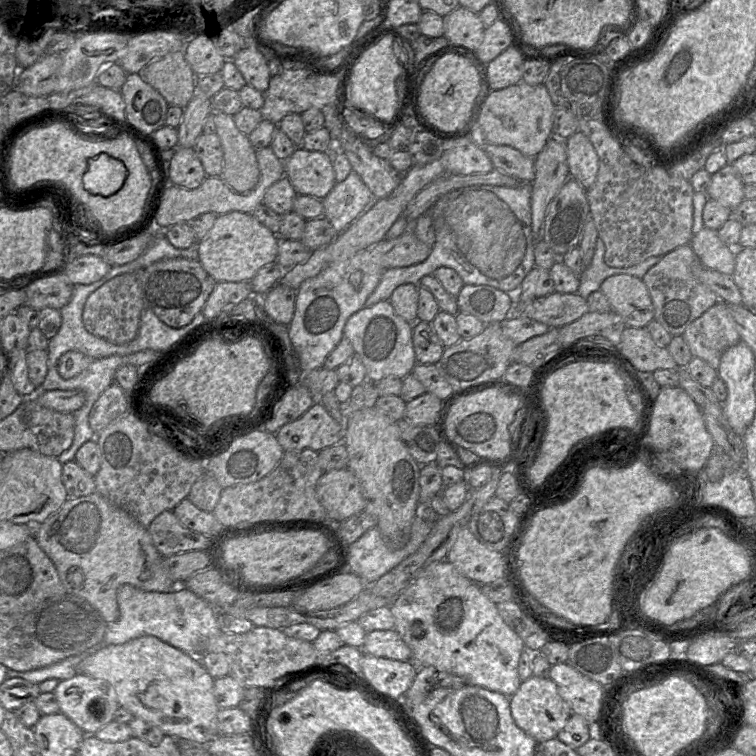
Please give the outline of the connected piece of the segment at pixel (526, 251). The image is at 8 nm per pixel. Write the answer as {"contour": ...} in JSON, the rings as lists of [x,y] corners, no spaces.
{"contour":[[[531,184],[519,187],[477,185],[469,189],[471,191],[449,204],[439,200],[433,205],[427,213],[430,213],[434,222],[435,243],[428,258],[419,264],[385,270],[364,307],[389,300],[393,291],[402,284],[419,285],[424,276],[432,274],[440,267],[455,270],[464,284],[489,285],[512,294],[518,291],[524,278],[535,267],[535,240],[531,228]]]}

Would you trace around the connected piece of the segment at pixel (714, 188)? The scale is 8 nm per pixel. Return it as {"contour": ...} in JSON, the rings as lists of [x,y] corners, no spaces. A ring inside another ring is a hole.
{"contour":[[[728,163],[711,175],[706,194],[708,198],[733,210],[744,200],[744,185],[734,166]]]}

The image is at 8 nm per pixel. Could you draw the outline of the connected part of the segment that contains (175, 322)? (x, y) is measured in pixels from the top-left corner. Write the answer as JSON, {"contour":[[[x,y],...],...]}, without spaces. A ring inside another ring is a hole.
{"contour":[[[162,259],[137,271],[116,276],[90,294],[83,309],[83,324],[89,333],[116,345],[136,338],[141,313],[145,309],[153,310],[167,326],[181,328],[201,312],[216,283],[199,260]]]}

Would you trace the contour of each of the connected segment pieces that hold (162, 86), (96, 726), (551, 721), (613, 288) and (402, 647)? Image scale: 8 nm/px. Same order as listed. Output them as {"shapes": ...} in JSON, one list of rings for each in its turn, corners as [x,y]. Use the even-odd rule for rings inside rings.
{"shapes":[[[[183,51],[170,52],[149,63],[141,72],[144,80],[157,90],[169,105],[185,108],[196,94],[196,75],[184,58]]],[[[77,673],[71,679],[60,681],[54,690],[54,694],[58,701],[60,712],[68,717],[86,735],[94,735],[98,730],[114,721],[115,712],[120,707],[116,691],[109,682],[82,673]]],[[[531,676],[521,682],[519,689],[509,698],[510,710],[515,723],[537,742],[557,737],[571,715],[568,704],[561,697],[557,685],[550,677]]],[[[616,274],[606,278],[599,289],[611,304],[612,311],[623,318],[626,327],[646,327],[654,320],[653,302],[642,279],[629,274]]],[[[394,629],[368,632],[362,652],[397,661],[412,661],[411,649]]]]}

